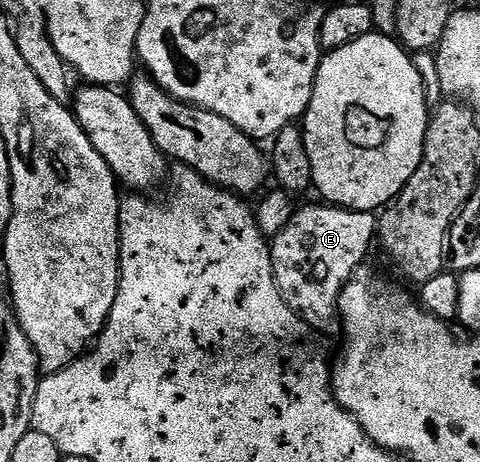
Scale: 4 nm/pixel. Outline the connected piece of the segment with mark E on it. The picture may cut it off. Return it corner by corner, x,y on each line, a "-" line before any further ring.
320,204
321,206
301,206
293,218
271,242
273,255
273,275
279,292
287,300
291,309
300,314
318,335
338,333
339,311
337,301
341,299
343,288
349,278
361,269
369,254
369,245
374,245
379,234
379,222
372,213
364,210
344,210
342,206

